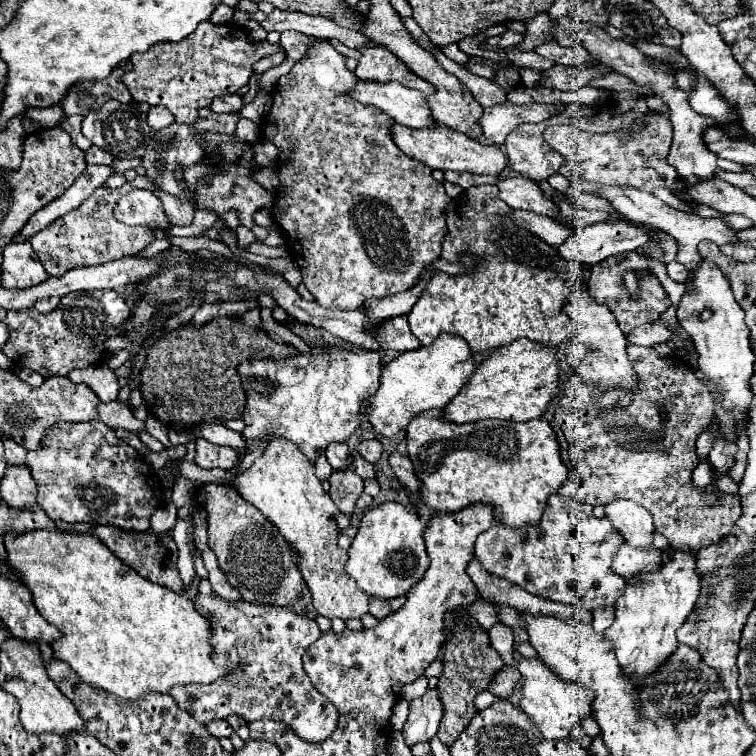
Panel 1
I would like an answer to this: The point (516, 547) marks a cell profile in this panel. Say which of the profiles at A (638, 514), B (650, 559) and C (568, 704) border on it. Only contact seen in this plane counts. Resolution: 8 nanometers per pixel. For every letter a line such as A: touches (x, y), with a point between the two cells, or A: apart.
A: touches (616, 528)
B: touches (612, 565)
C: apart

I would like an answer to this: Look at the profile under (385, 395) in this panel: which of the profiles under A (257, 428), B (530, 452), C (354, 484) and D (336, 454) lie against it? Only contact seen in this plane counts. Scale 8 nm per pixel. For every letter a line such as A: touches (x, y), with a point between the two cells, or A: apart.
A: touches (376, 389)
B: touches (421, 412)
C: apart
D: apart

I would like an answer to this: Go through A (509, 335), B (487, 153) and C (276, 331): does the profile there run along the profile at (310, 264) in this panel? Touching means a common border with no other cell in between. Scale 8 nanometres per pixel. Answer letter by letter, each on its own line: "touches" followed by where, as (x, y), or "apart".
A: touches (446, 228)
B: touches (404, 152)
C: apart

